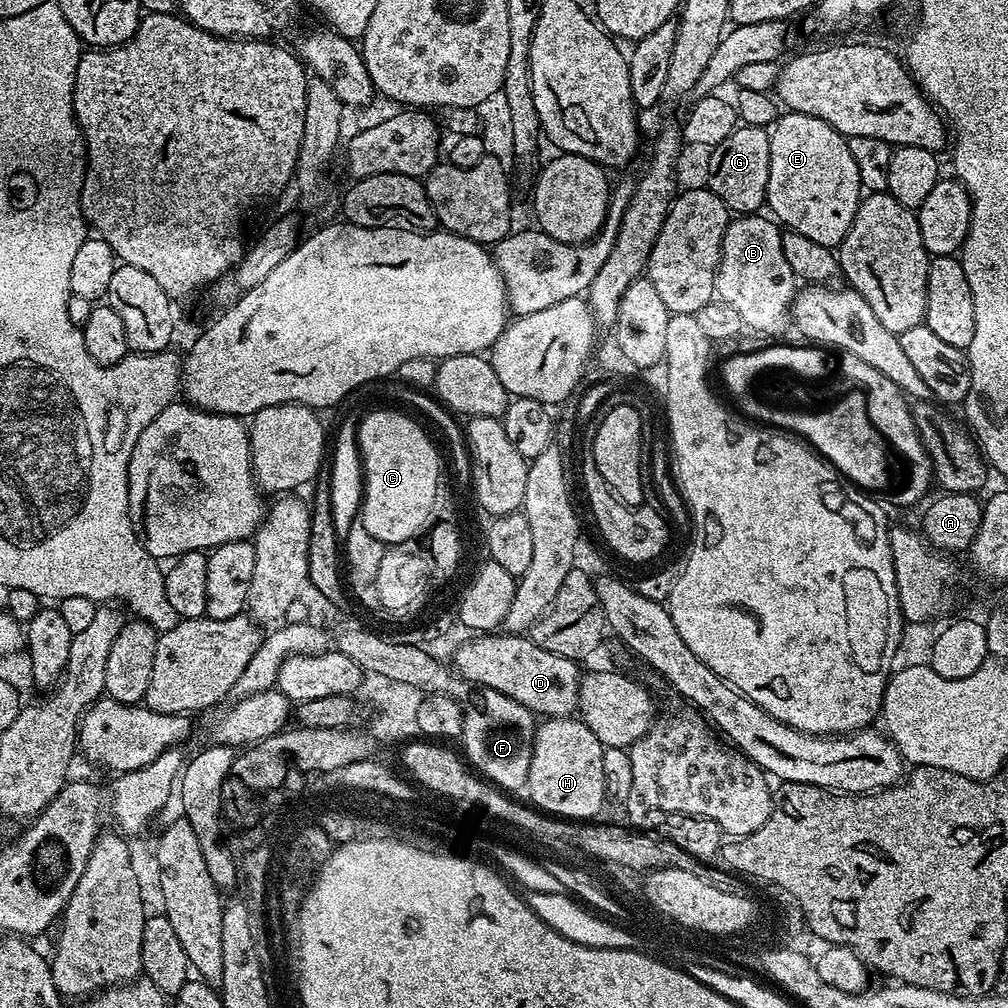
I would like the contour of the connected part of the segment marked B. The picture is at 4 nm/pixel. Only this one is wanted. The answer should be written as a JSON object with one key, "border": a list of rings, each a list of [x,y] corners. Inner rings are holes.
{"border":[[[740,214],[729,219],[716,271],[716,296],[738,310],[745,329],[753,328],[768,336],[778,335],[784,327],[787,329],[797,291],[794,270],[790,270],[790,262],[782,254],[781,225],[764,214]]]}

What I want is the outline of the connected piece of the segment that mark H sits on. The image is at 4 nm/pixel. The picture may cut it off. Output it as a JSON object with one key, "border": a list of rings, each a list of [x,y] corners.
{"border":[[[550,716],[541,719],[536,725],[536,734],[532,738],[532,757],[530,758],[530,774],[528,775],[528,782],[526,785],[526,793],[528,792],[527,799],[531,801],[533,805],[539,811],[545,814],[551,814],[556,818],[567,818],[573,822],[588,822],[600,812],[600,807],[606,804],[606,797],[604,794],[604,779],[602,778],[602,754],[604,753],[604,745],[598,742],[598,738],[594,738],[594,734],[590,734],[590,730],[582,721],[578,718],[573,718],[572,716]]]}

